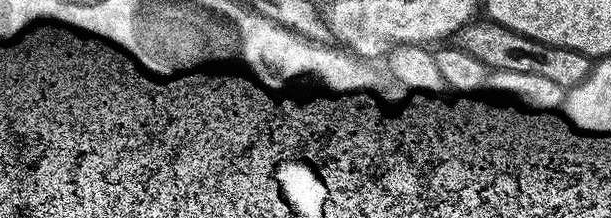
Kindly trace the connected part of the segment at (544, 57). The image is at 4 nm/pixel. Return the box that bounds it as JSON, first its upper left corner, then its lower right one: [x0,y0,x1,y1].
[457,19,593,91]

